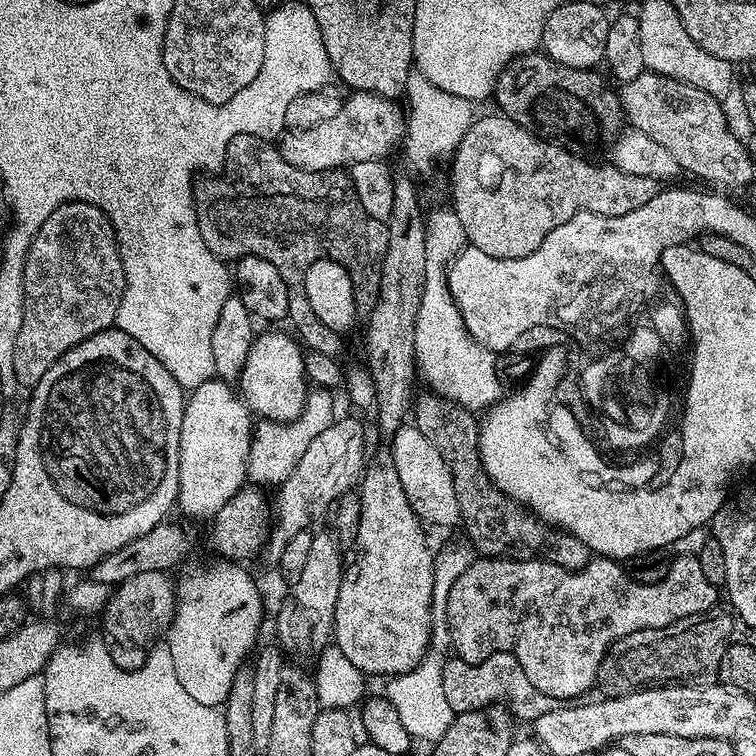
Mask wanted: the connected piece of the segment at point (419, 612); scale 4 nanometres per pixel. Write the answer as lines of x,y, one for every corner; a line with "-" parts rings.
391,455
380,456
371,464
363,469
358,484
362,522
358,522
356,543
338,590
334,644
360,672
391,678
414,670
430,650
436,565
425,525
402,490

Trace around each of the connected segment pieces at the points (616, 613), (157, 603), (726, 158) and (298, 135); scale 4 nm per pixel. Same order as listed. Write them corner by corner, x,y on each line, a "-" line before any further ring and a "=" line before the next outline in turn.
677,555
670,566
670,574
666,574
666,578
662,578
662,582
658,582
657,584
639,584
638,582
634,582
628,576
623,563
610,560
607,556
596,556
595,558
589,559
586,567
575,570
563,568
562,566
554,566
554,562
546,562
539,558
531,558
532,560
524,559
508,558
503,563
493,563
496,564
493,568
474,566
470,570
462,570
462,574
458,574
458,582
454,582
454,586
450,586
450,594
446,598
446,618
448,619
450,638
452,639
451,651
459,659
470,662
471,664
482,662
499,652
510,654
514,658
518,658
518,662
522,666
522,670
526,670
530,682
534,682
534,686
538,690
542,690
542,694
546,694
558,702
575,701
577,698
583,697
580,696
583,692
588,692
591,688
595,689
597,687
596,679
598,678
598,670
602,666
605,654
623,636
632,636
642,628
665,628
679,620
692,616
701,616
703,612
710,611
710,609
717,607
718,604
718,600
716,600
716,592
718,592
717,585
706,582
706,577
702,574
702,566
696,556
=
147,572
146,574
138,574
132,580
123,580
121,584
115,585
114,591
109,595
107,605
102,612
105,632
103,635
113,645
116,643
120,648
144,648
143,650
148,650
159,641
156,640
159,636
161,639
162,633
172,624
172,619
176,613
174,584
173,581
168,581
168,578
163,572
=
643,71
634,80
623,83
619,89
620,105
624,111
625,121
642,134
650,134
654,142
666,146
678,162
678,166
692,176
705,180
705,185
716,190
724,188
744,188
752,180
754,161
748,157
745,145
734,133
728,129
728,118
723,110
723,103
704,90
690,86
688,83
678,82
677,79
666,78
656,72
=
353,91
351,95
341,103
334,118
301,132
289,131
279,141
280,152
290,166
311,172
325,172
331,168
344,170
358,162
384,160
395,148
397,151
406,129
405,109
399,108
395,99
378,96
375,92

